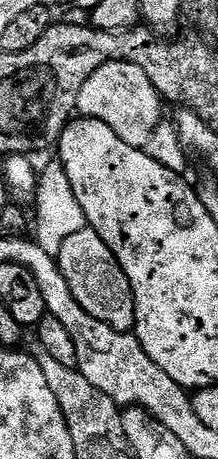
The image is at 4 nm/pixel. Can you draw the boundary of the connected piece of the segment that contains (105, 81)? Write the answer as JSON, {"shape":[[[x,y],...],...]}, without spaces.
{"shape":[[[107,62],[104,66],[97,68],[85,80],[77,99],[77,110],[82,117],[96,118],[101,120],[101,124],[109,124],[109,128],[113,128],[113,132],[117,132],[117,136],[125,140],[125,144],[140,148],[146,147],[149,136],[153,136],[153,128],[157,128],[164,117],[162,108],[164,109],[159,93],[153,88],[149,76],[145,76],[145,72],[141,72],[141,68],[134,66],[131,62]]]}

